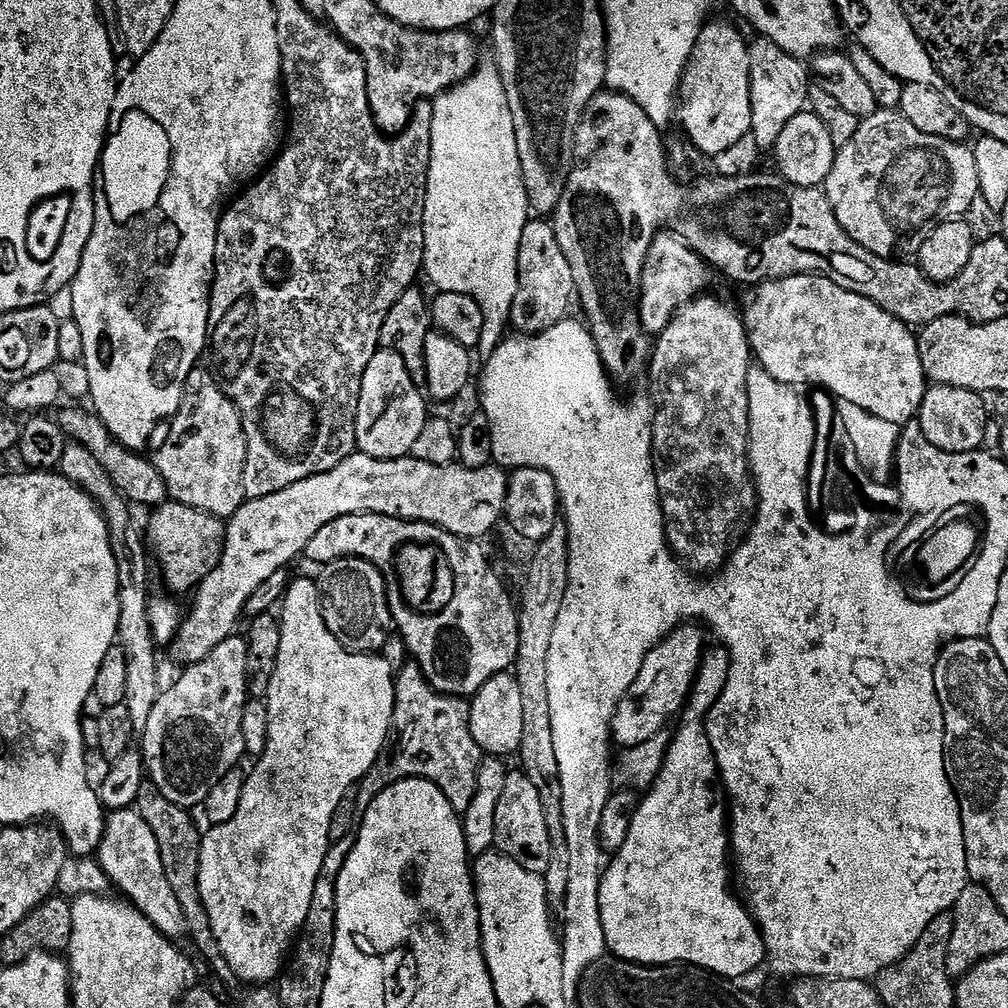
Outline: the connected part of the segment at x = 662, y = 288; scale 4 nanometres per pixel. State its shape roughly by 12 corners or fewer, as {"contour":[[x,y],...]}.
{"contour":[[661,231],[640,274],[638,315],[659,334],[705,291],[709,265]]}

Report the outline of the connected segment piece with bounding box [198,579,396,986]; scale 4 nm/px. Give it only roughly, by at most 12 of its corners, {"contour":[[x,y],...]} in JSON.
{"contour":[[293,579],[266,751],[198,886],[230,970],[281,975],[394,669]]}

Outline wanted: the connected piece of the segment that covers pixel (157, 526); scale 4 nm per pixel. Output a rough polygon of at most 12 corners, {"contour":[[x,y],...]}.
{"contour":[[153,507],[146,540],[191,593],[222,562],[225,521]]}

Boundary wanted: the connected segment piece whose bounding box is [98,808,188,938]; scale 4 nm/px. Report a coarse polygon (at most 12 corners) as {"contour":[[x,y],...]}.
{"contour":[[139,811],[107,817],[98,859],[164,936],[188,923],[154,830]]}

